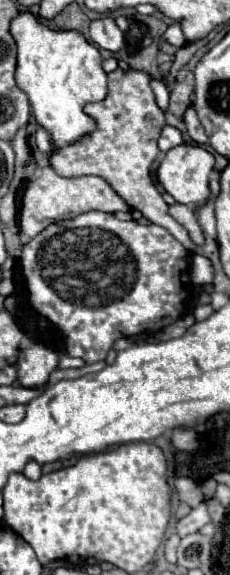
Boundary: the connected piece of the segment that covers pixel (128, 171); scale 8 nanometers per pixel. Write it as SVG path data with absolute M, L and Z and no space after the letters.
M121 69L109 73L107 99L103 99L101 103L91 103L89 107L85 107L85 111L93 115L97 129L93 131L93 135L85 135L81 143L73 143L73 147L65 147L65 151L53 151L53 155L49 157L51 167L63 177L103 177L131 209L141 211L141 215L151 223L165 227L189 253L197 253L199 247L189 239L187 231L167 213L167 203L155 189L149 175L149 167L159 155L157 139L161 135L161 129L165 127L165 115L155 103L149 75L143 71Z

